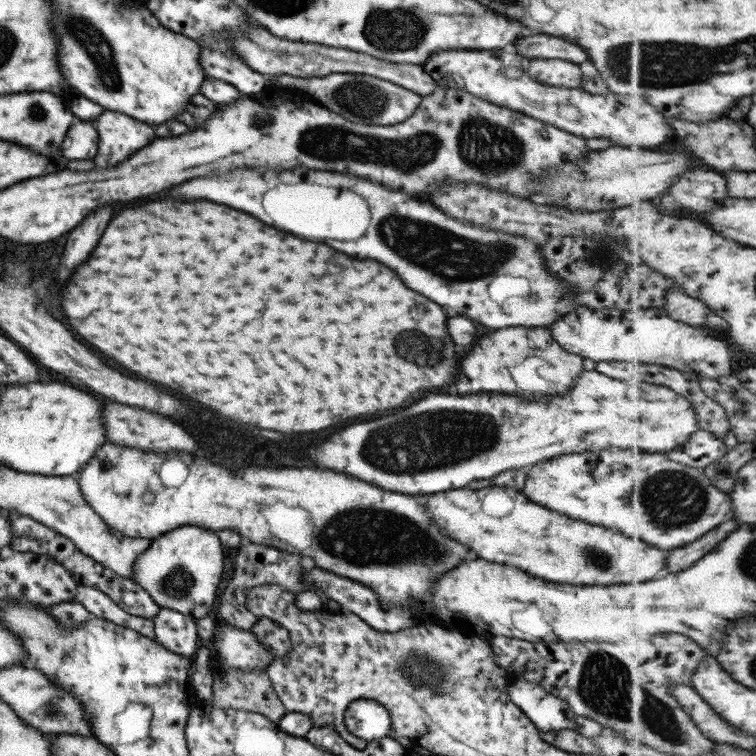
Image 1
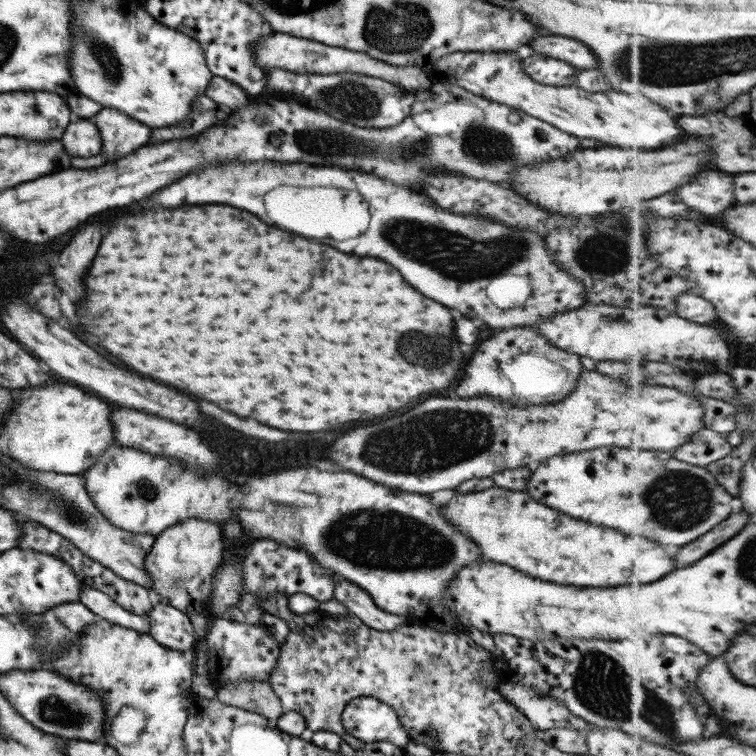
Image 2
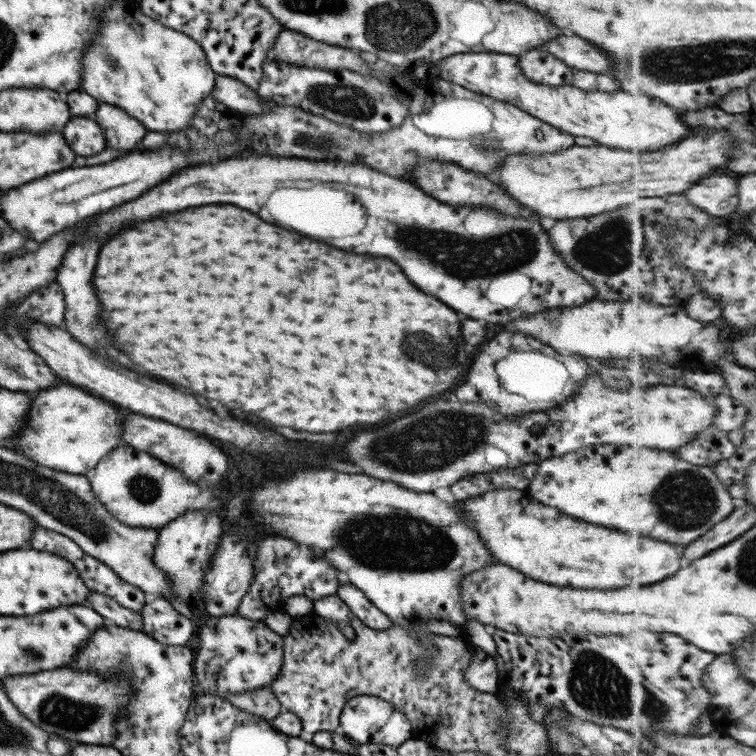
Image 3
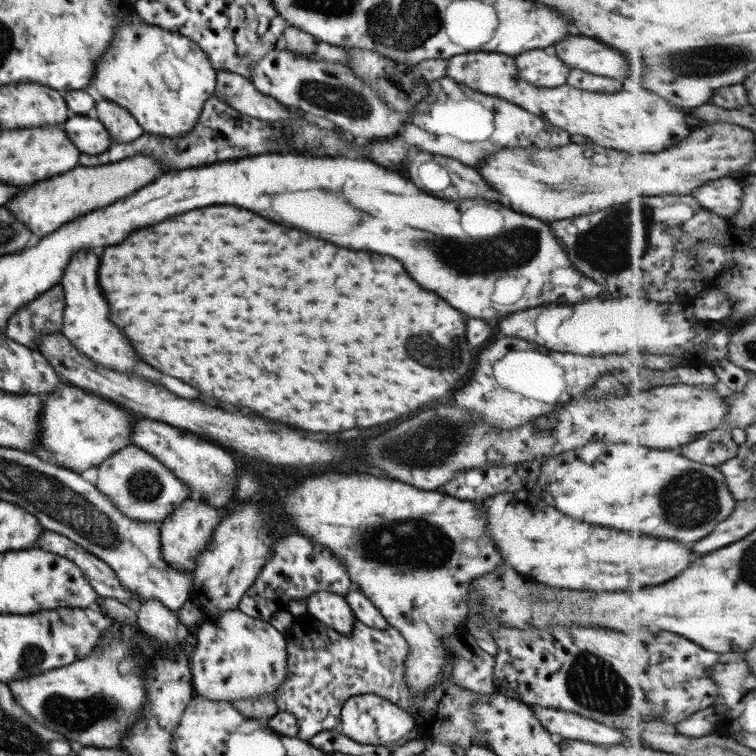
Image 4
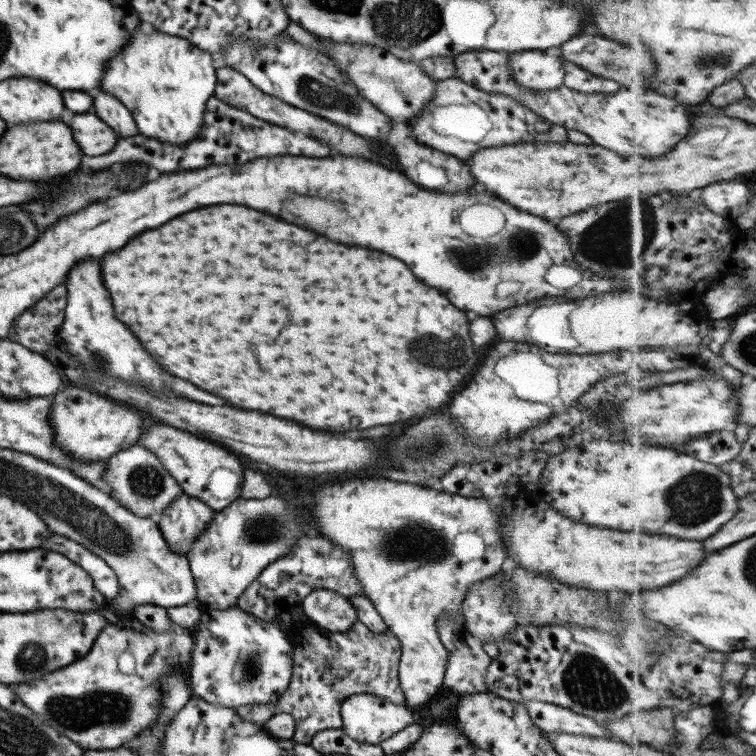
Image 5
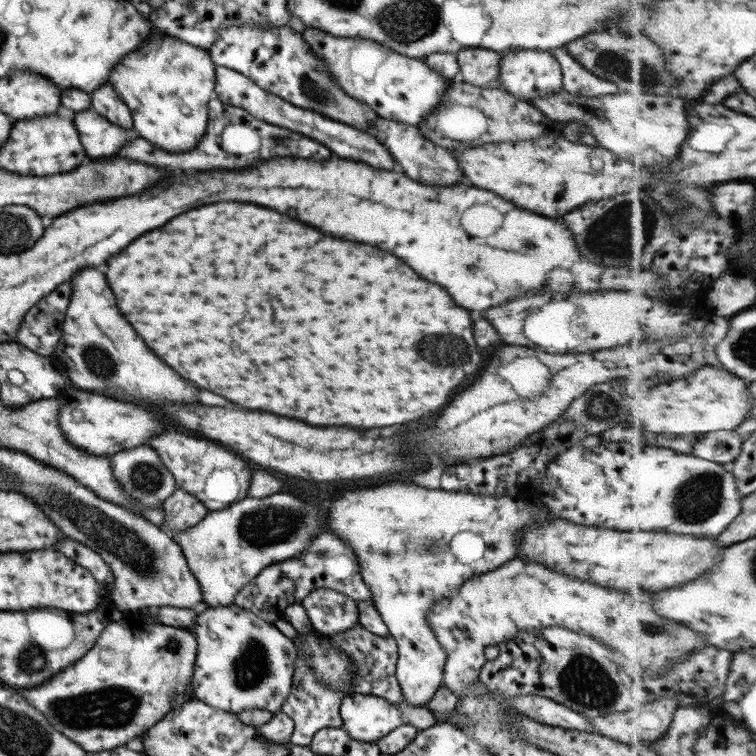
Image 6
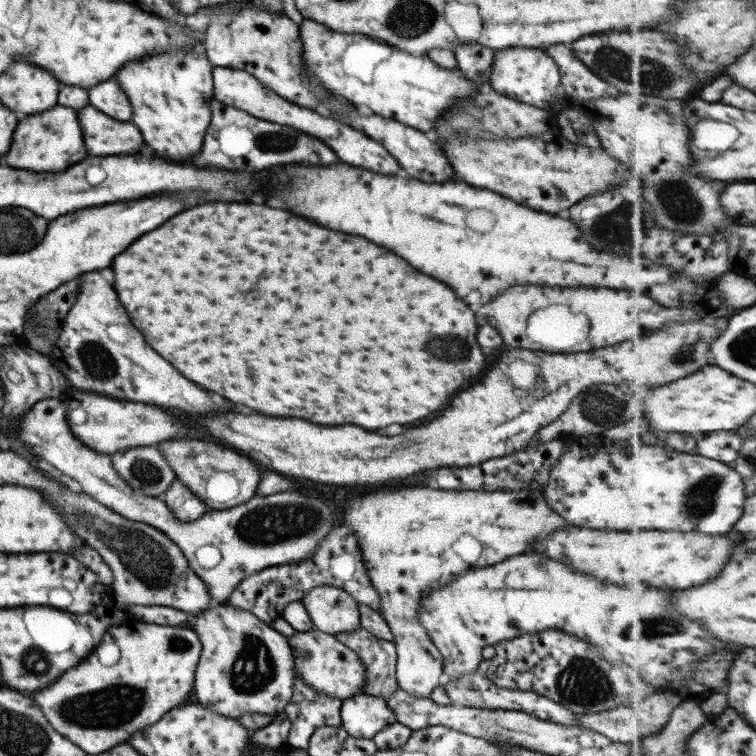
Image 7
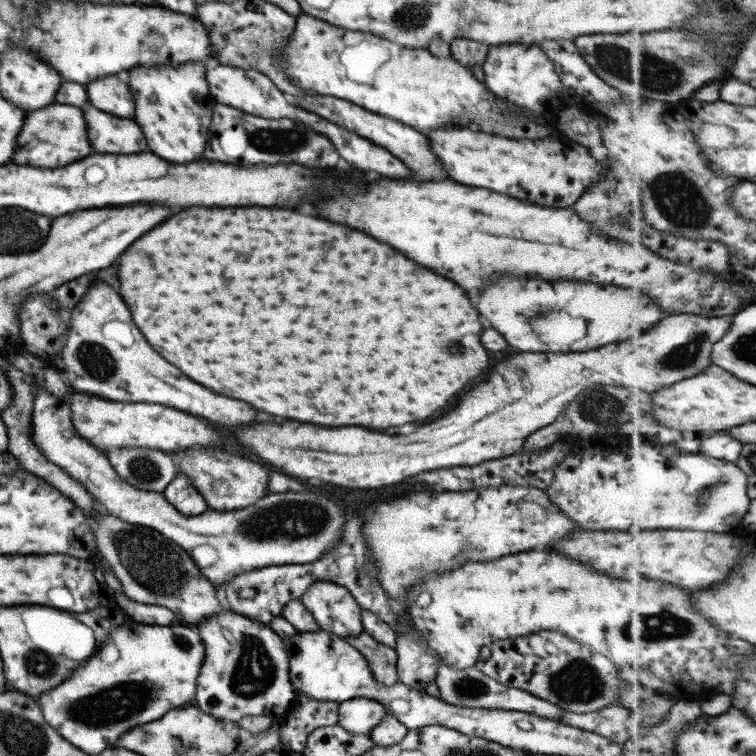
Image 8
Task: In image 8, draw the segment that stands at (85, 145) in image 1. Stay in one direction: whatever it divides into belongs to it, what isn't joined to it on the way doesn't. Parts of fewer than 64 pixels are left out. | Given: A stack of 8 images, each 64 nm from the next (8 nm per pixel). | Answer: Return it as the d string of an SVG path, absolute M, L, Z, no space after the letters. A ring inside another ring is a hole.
M85 104L83 110L85 126L87 126L87 140L93 152L99 154L131 154L141 153L145 146L145 137L139 132L136 122L109 116Z

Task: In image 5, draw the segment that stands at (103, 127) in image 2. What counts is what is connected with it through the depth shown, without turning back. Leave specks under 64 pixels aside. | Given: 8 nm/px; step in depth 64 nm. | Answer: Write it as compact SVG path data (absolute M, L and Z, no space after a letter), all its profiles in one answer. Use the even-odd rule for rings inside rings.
M102 90L97 97L93 97L93 110L95 116L99 116L99 120L103 120L118 136L133 136L137 132L127 108L123 108L116 98Z

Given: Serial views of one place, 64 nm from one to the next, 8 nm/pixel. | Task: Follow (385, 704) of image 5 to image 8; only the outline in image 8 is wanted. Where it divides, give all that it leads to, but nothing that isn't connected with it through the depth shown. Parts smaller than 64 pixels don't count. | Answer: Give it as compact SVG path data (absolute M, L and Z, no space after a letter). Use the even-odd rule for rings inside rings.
M352 698L338 703L337 724L351 734L369 735L374 725L388 713L376 700Z

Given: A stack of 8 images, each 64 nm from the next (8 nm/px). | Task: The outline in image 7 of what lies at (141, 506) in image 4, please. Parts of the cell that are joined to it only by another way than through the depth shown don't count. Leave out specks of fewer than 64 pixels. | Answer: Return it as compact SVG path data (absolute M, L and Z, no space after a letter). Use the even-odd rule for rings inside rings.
M155 446L135 447L110 455L113 470L133 492L161 497L176 478Z

